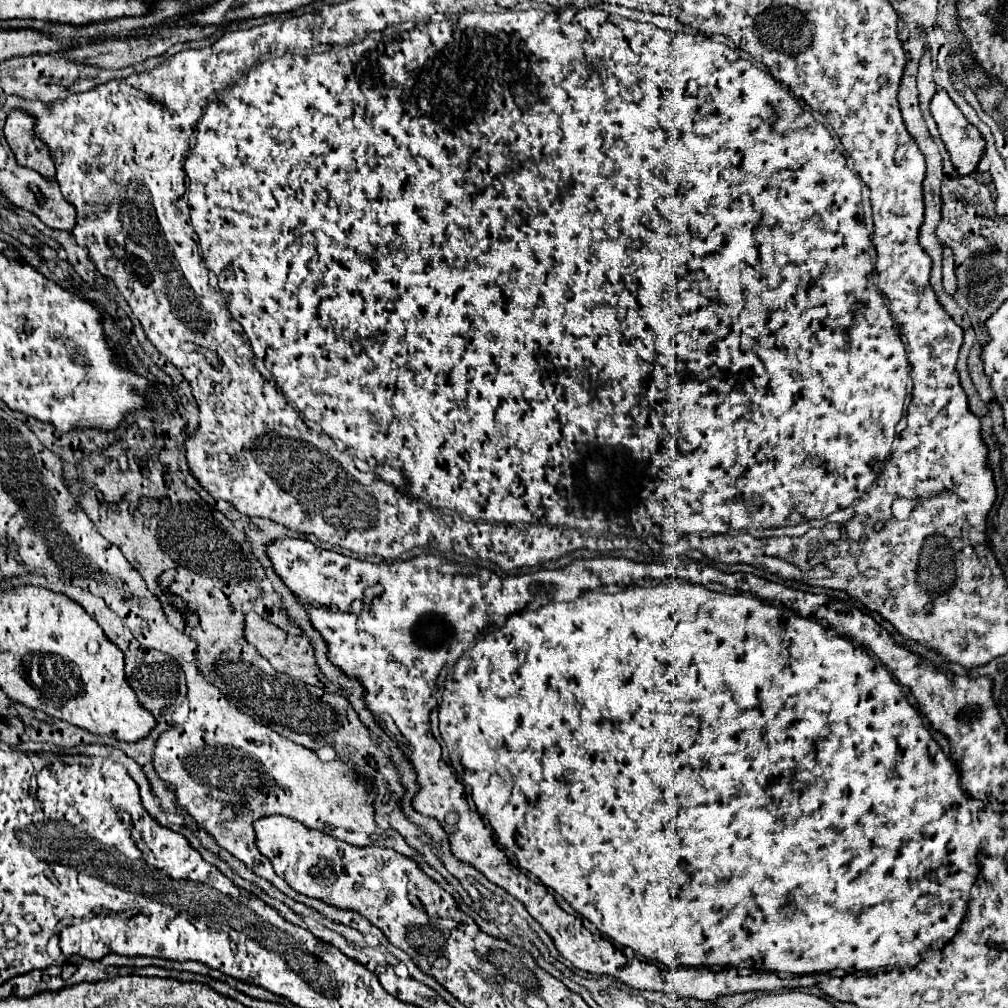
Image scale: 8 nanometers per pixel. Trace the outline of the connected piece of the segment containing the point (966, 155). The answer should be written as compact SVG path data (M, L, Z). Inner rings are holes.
M939 90L933 96L931 114L939 126L941 140L947 146L957 172L963 176L971 174L985 152L983 136L973 124L967 122L945 90Z

